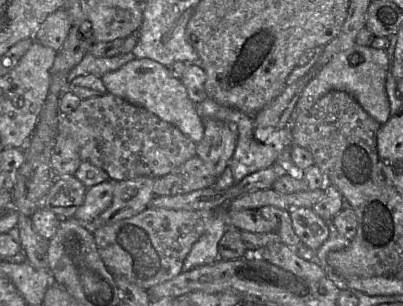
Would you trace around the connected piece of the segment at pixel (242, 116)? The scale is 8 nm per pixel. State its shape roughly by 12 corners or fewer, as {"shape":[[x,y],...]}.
{"shape":[[211,98],[195,104],[201,119],[236,126],[234,182],[270,167],[294,144],[289,126],[264,141],[254,116]]}

